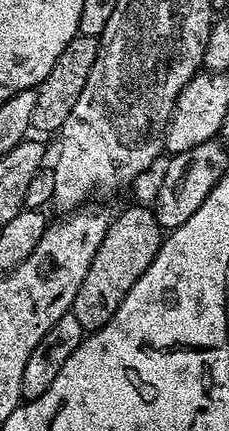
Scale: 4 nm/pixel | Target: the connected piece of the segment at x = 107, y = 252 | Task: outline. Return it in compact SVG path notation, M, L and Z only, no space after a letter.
M128 208L125 212L116 212L112 225L106 230L106 238L102 238L102 246L98 246L98 254L94 254L94 262L90 262L90 270L86 270L86 278L82 278L82 286L78 286L78 294L72 303L71 315L85 330L95 330L106 326L110 318L122 306L122 298L146 274L150 262L158 254L162 243L162 229L156 221L155 211L148 208Z

